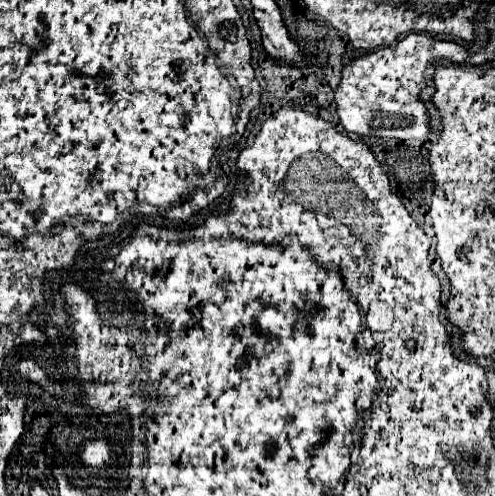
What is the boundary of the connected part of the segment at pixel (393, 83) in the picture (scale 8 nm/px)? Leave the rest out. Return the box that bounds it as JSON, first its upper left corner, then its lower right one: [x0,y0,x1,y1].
[336,33,466,141]

